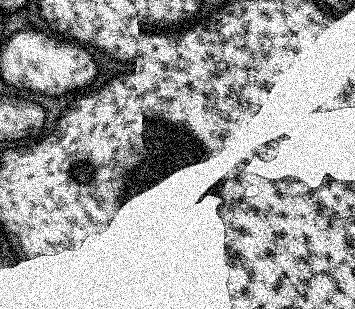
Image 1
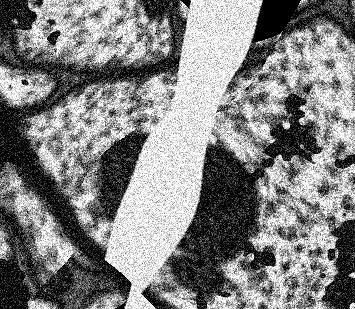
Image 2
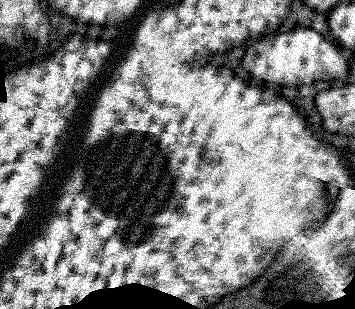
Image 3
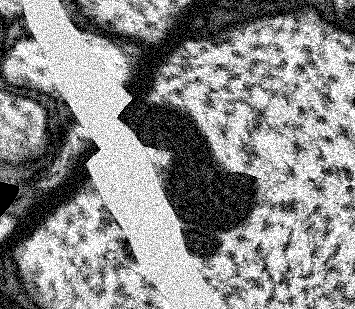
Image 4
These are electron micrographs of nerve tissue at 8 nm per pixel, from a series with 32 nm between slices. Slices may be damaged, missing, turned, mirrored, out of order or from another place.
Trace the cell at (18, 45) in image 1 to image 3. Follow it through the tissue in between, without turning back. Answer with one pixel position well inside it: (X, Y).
(286, 60)

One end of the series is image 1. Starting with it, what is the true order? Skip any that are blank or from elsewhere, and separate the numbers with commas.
1, 2, 3, 4

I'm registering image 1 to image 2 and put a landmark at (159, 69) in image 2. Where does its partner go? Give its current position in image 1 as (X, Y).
(190, 27)

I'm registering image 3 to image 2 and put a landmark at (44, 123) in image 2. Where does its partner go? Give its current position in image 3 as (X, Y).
(247, 101)

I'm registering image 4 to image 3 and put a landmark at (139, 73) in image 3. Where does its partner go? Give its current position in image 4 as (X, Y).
(188, 57)

